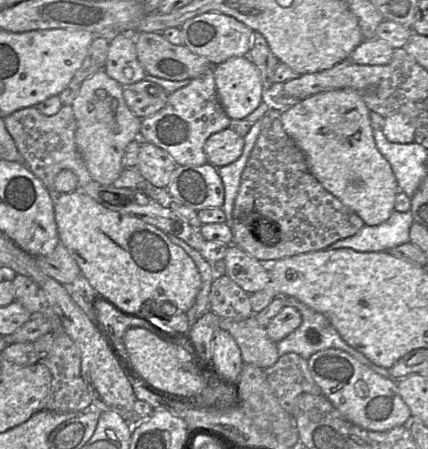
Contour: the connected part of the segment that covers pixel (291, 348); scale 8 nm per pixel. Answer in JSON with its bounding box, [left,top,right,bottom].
[277,297,391,378]

